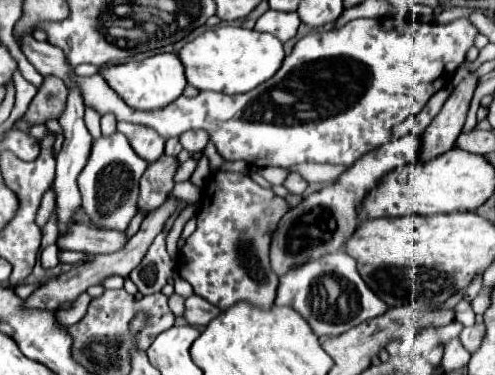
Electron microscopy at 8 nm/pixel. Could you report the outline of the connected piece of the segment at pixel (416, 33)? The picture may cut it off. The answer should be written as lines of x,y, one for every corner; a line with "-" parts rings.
391,16
375,20
357,18
341,28
317,30
303,36
295,44
293,52
285,56
283,68
279,68
279,72
271,80
267,80
267,84
251,92
239,96
227,96
219,92
199,92
195,98
181,96
179,100
175,100
175,104
169,104
161,112
139,112
129,108
105,84
101,74
95,74
91,78
71,76
71,72
67,72
67,62
63,52
57,46
51,46
49,42
37,42
31,34
23,34
19,36
19,46
39,74
43,76
55,74
63,78
67,86
77,84
81,88
85,104
101,114
113,112
117,120
149,126
157,130
157,134
163,138
175,138
187,130
205,130
209,134
209,140
215,144
217,152
225,160
243,160
253,168
265,168
265,166
291,168
301,162
351,166
363,154
393,140
393,128
399,122
407,120
409,116
417,114
437,90
445,88
451,82
455,70
465,62
467,50
475,44
477,34
479,34
477,28
469,20
453,20
449,24
435,24
435,22
427,24
417,20
397,22

